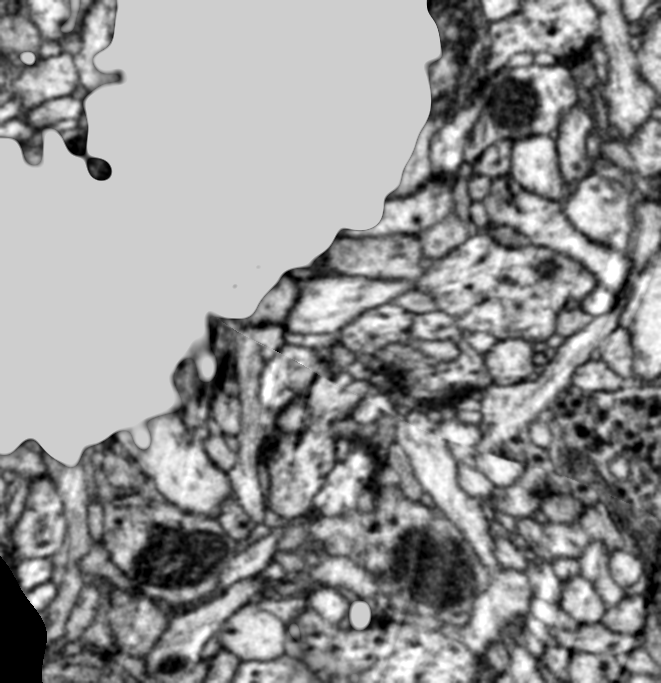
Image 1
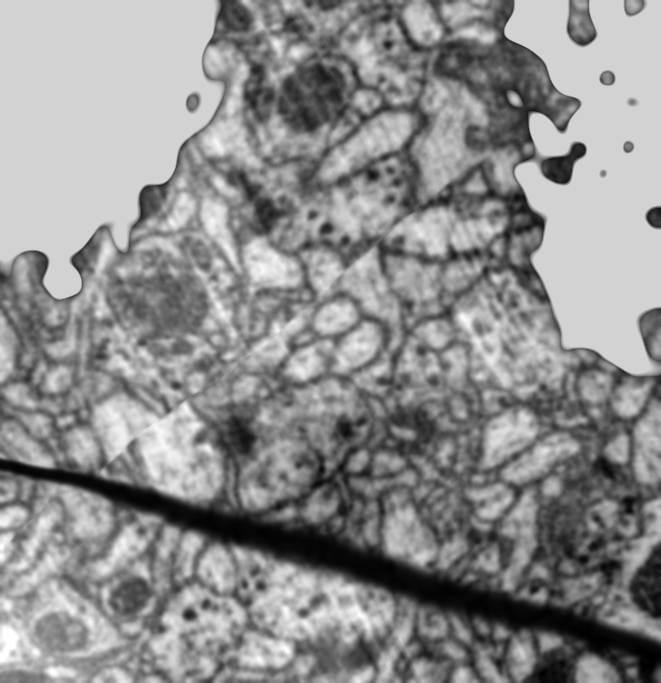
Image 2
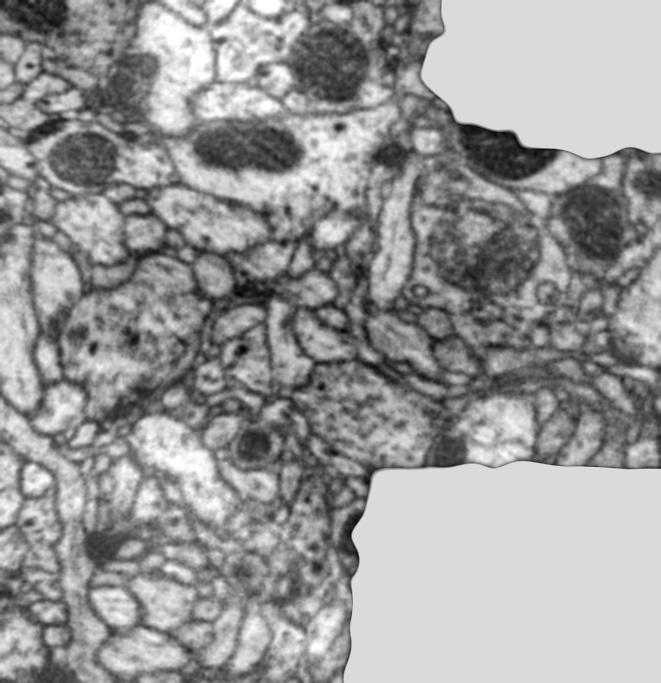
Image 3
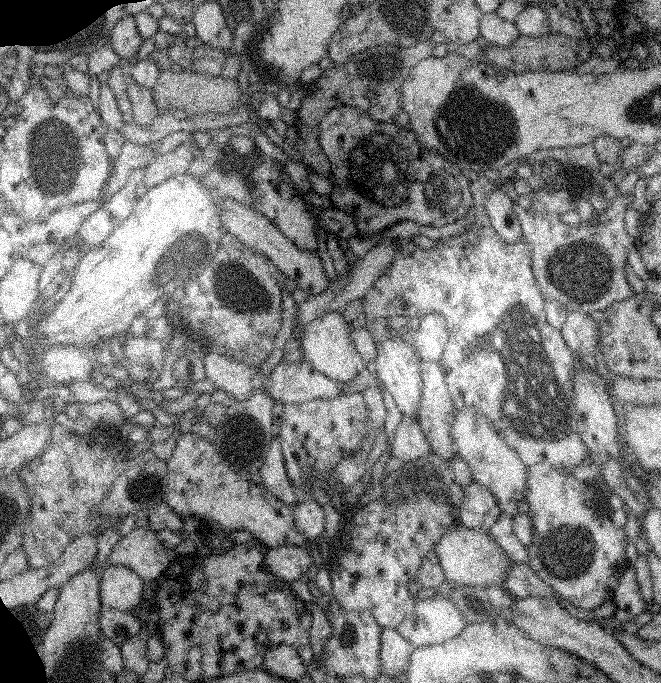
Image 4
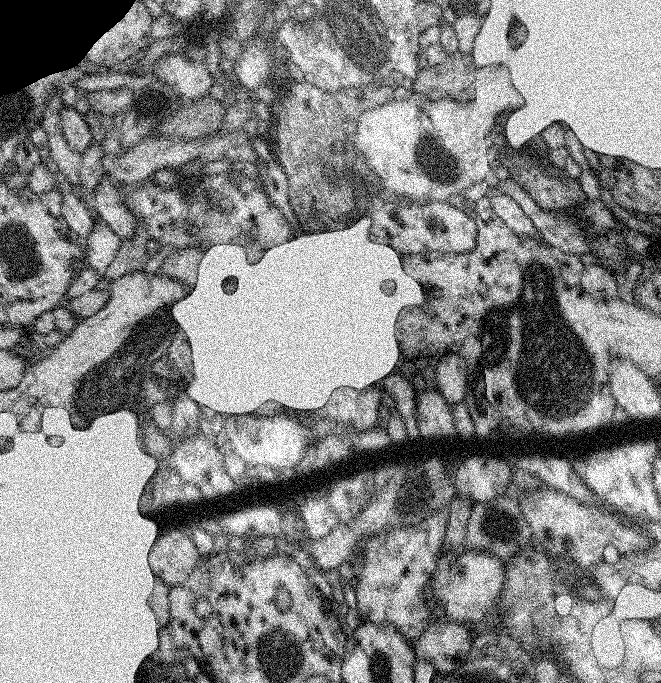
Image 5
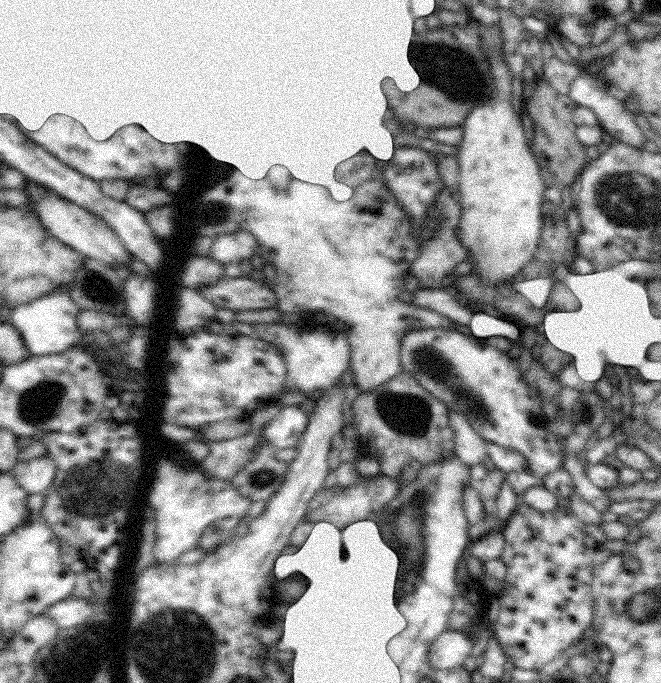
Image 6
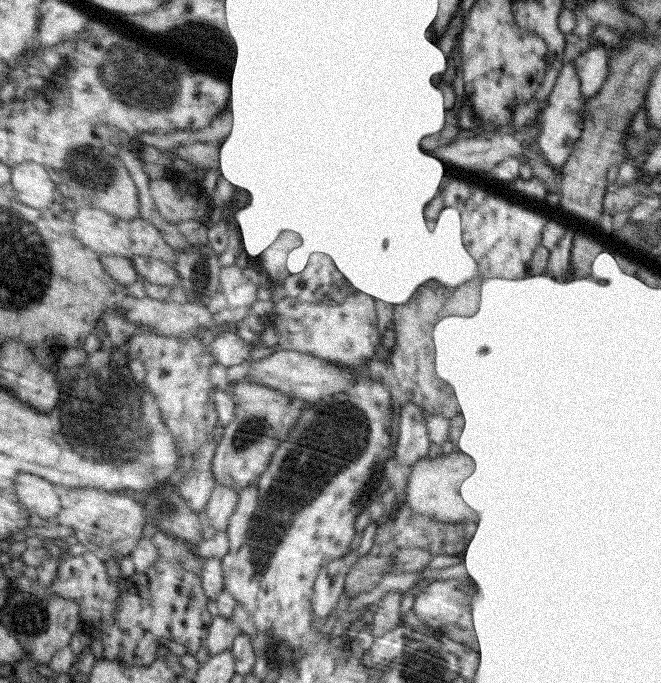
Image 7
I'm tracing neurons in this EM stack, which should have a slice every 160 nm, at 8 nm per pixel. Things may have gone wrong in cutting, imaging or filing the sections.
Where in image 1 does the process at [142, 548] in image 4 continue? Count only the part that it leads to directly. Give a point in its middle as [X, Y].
[582, 601]

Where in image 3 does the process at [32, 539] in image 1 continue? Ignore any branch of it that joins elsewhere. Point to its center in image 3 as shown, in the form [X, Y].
[643, 459]

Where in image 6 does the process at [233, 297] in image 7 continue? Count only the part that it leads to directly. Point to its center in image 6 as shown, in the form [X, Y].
[284, 432]

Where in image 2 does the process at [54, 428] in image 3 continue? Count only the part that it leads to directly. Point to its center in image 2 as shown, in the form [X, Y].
[594, 385]

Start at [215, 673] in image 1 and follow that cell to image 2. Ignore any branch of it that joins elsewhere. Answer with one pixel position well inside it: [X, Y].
[184, 567]

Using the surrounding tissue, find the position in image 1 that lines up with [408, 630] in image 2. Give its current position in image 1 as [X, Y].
[483, 678]

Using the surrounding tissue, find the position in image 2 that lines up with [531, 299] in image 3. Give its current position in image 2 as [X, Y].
[117, 332]

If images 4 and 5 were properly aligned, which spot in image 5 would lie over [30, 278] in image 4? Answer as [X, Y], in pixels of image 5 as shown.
[18, 357]

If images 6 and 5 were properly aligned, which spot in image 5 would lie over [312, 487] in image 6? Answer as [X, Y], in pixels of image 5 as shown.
[196, 443]

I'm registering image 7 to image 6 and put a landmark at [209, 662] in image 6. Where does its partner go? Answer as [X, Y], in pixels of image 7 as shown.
[3, 301]

